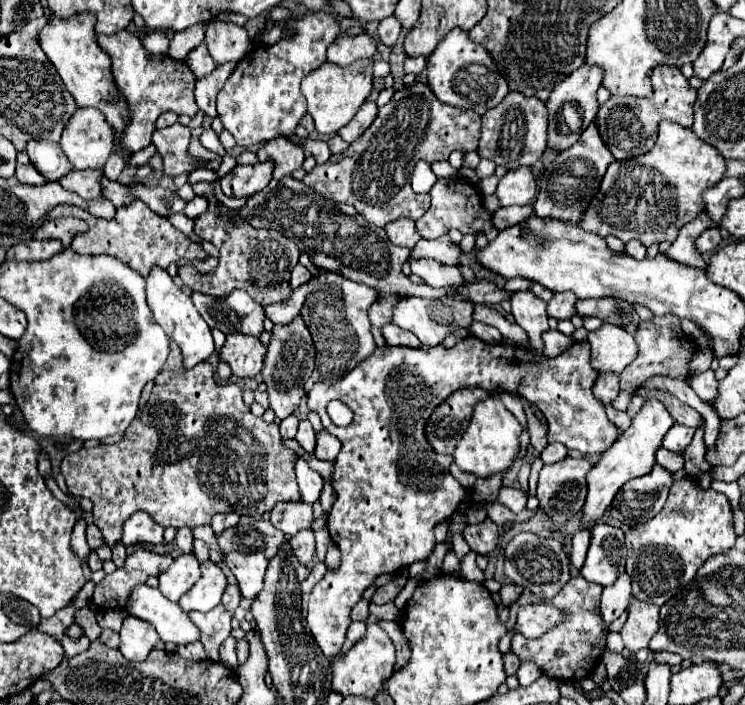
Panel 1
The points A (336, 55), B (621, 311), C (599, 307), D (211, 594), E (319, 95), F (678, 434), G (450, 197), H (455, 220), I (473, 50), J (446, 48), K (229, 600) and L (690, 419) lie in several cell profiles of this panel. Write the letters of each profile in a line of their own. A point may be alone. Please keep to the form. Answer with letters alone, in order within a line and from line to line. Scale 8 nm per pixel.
A
B C
D
E
F
G H
I J
K
L

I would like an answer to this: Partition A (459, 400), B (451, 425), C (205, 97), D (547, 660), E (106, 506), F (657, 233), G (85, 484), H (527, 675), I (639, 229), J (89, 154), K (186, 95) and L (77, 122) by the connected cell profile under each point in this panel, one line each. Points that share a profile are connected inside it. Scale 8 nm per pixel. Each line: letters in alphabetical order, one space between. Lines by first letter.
A B
C
D
E G
F I
H
J L
K

